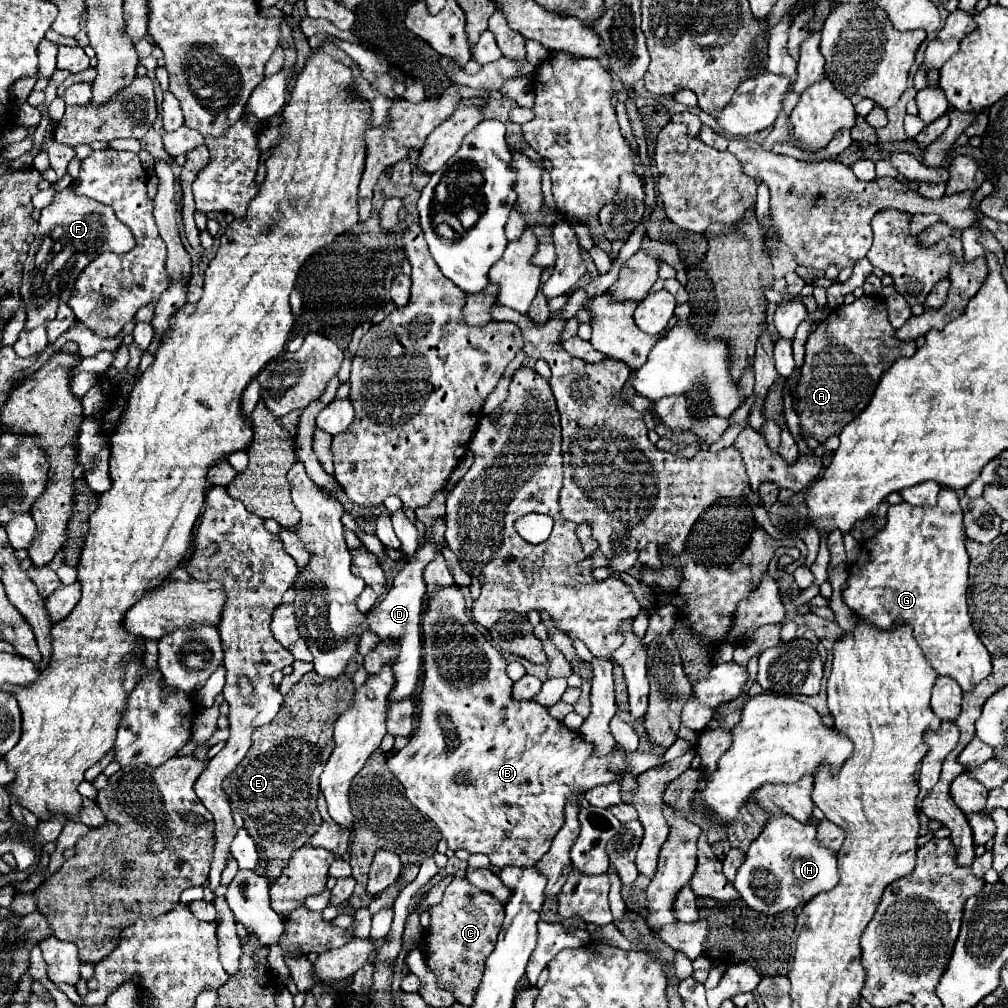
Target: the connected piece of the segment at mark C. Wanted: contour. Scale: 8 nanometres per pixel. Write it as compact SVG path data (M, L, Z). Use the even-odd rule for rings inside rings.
M453 877L441 903L429 907L427 911L431 915L431 923L423 931L425 963L429 971L435 973L439 987L447 987L457 1003L469 1007L481 981L485 959L497 943L505 909L493 895L479 891L467 879Z

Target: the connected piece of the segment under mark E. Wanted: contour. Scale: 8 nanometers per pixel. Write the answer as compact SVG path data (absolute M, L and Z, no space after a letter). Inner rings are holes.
M353 657L337 681L325 681L325 677L319 677L313 671L305 673L283 697L281 713L277 713L269 725L253 731L249 753L225 779L229 803L241 813L247 833L257 841L261 855L267 861L269 885L281 875L291 851L305 845L313 835L313 829L317 831L321 825L321 815L317 811L319 775L333 751L333 723L353 701L355 687L351 675L361 665L363 657ZM301 741L311 745L301 745Z

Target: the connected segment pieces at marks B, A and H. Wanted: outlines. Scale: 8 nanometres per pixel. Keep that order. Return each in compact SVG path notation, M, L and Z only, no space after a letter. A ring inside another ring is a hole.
M451 585L447 589L437 589L437 593L429 593L427 595L427 609L423 613L423 665L425 665L425 679L423 679L423 689L421 689L421 713L419 713L419 729L411 735L411 741L407 743L405 749L395 751L389 759L387 759L387 767L389 771L399 779L399 783L405 787L405 795L407 799L429 819L433 819L443 835L443 839L447 841L449 849L457 851L457 849L467 849L471 855L473 853L483 853L489 857L491 865L497 865L499 869L503 867L533 867L547 851L549 845L553 841L553 837L557 835L557 831L561 829L561 825L565 823L565 803L573 793L585 793L591 787L597 785L605 785L611 781L621 781L621 773L613 773L609 769L609 757L611 755L597 755L593 745L589 745L579 733L567 729L561 721L553 719L547 711L547 707L539 705L537 701L517 701L513 699L513 681L507 677L507 661L501 657L501 653L497 649L493 649L489 645L489 641L475 629L475 623L469 617L469 611L465 607L465 599L461 595L461 589L457 585Z
M863 295L853 303L841 305L817 323L815 331L809 333L805 343L805 363L801 369L799 381L799 405L795 411L801 419L801 433L811 435L819 443L823 443L831 435L839 435L841 429L853 421L869 403L879 377L889 369L889 365L899 357L911 357L917 349L915 341L897 341L895 329L887 319L887 307L877 295Z
M781 813L771 815L759 837L751 843L743 865L737 871L735 889L743 901L759 913L781 913L795 909L821 891L829 891L839 883L835 851L817 845L817 829L811 823L797 823L797 819Z

